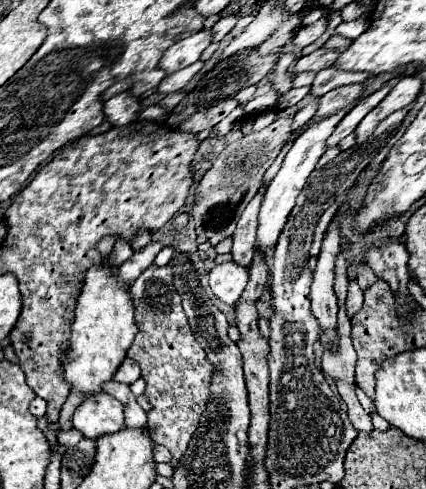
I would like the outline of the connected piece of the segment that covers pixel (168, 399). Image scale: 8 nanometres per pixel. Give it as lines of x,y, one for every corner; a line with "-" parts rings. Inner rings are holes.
171,265
147,267
131,285
131,297
135,301
135,321
139,325
139,333
129,347
127,357
139,363
141,375
147,381
145,397
153,405
147,413
153,441
165,445
171,451
171,465
175,469
199,427
207,401
211,399
209,385
213,367
191,333
187,315
181,307
181,297
173,285

